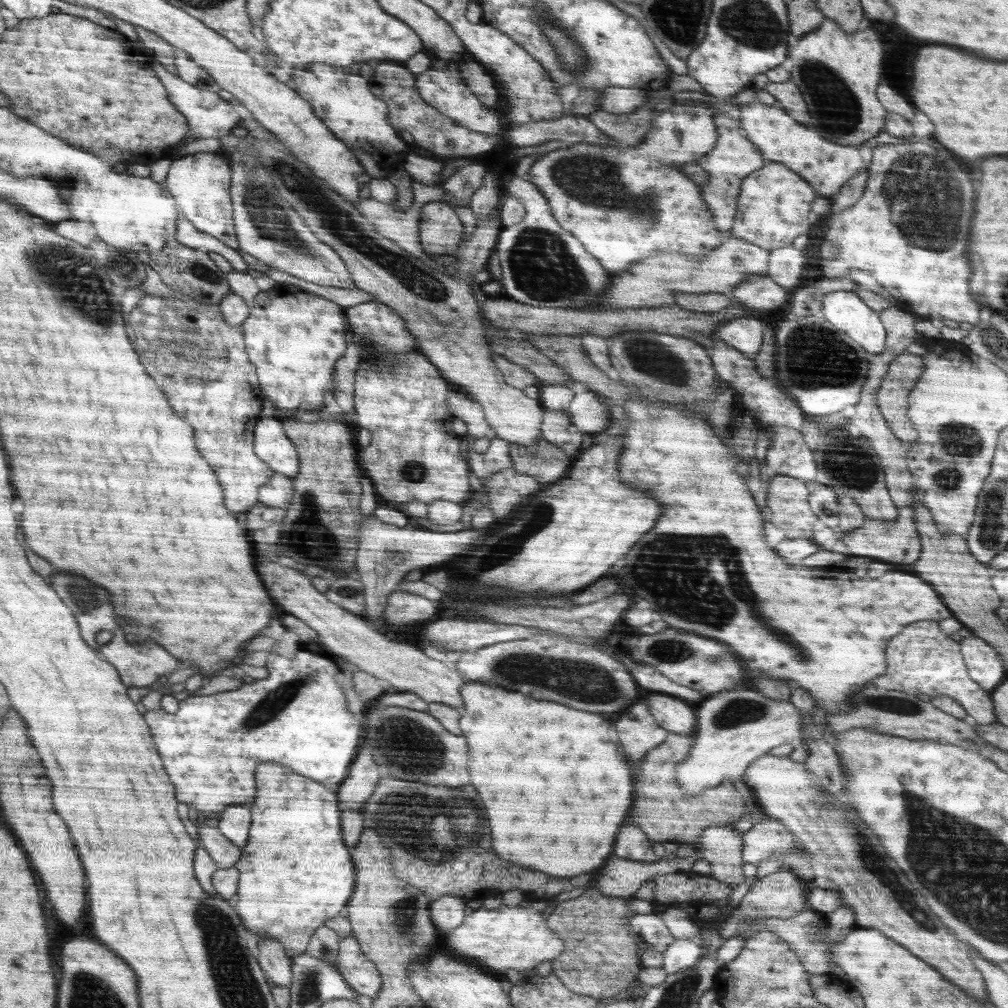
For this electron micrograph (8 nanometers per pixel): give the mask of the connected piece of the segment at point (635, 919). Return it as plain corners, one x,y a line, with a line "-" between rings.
660,910
651,914
635,914
629,918
629,925
643,936
647,947
656,952
663,953
675,939
660,917

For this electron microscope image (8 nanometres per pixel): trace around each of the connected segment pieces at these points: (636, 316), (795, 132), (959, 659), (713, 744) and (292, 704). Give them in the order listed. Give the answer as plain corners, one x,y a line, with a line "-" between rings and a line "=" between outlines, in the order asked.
507,296
484,297
483,315
492,329
504,329
519,339
530,335
580,335
595,334
596,336
612,337
617,332
626,330
651,330
662,334
681,336
709,349
715,341
713,332
724,322
748,316
749,306
737,301
718,313
701,313
676,306
662,305
644,307
643,309
616,309
603,311
584,311
580,309
538,308
530,306
=
760,102
738,106
742,129
755,142
770,161
782,163
801,175
814,187
816,194
832,198
841,186
854,178
865,166
869,166
873,149
836,144
816,134
812,128
799,123
781,107
768,106
=
912,622
904,626
900,634
888,640
886,646
886,670
882,678
874,678
872,684
884,690
900,690
908,694
927,694
930,697
949,696
960,703
967,714
977,723
989,725
997,721
993,711
991,692
986,692
969,678
968,669
961,653
960,642
942,632
939,622
=
738,690
726,692
718,696
707,696
708,700
700,703
697,714
697,726
690,736
693,738
693,748
689,757
677,767
677,783
687,795
695,795
708,787
715,787
721,782
734,782
746,778
746,772
751,764
764,753
786,743
799,743
805,738
803,731
803,716
784,700
772,700
756,690
=
303,646
293,657
270,654
265,667
268,671
266,678
244,684
238,689
212,696
186,698
183,695
178,712
174,714
162,709
144,713
156,738
156,746
160,746
158,752
164,756
164,766
168,766
172,782
176,782
180,802
203,812
206,818
222,814
227,806
240,802
250,805
255,800
258,784
254,780
254,772
260,762
280,762
284,766
292,766
296,773
316,778
316,782
324,782
324,786
330,786
332,790
338,790
340,782
349,776
346,768
351,768
350,764
356,756
354,752
360,740
362,718
349,709
347,692
334,679
339,669
333,656
318,647

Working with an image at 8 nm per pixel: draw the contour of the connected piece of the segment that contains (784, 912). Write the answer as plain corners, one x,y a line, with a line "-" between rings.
780,869
774,874
764,876
762,880
755,881
750,886
750,890
744,895
737,909
731,912
731,917
726,917
722,922
718,923
717,929
720,936
724,941
734,936
737,928
739,928
745,918
760,916
760,918
770,920
772,917
781,919
795,917
808,906
808,894
811,887
810,883
803,882
789,869

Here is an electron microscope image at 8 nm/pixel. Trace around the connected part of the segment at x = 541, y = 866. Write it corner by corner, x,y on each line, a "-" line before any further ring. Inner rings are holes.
467,681
462,689
463,713
459,720
462,728
462,736
468,738
468,746
472,746
472,784
476,790
480,790
480,798
484,798
484,804
488,806
488,820
492,822
492,844
496,846
496,852
500,858
508,858
510,862
516,862
520,866
528,866
538,872
546,872
552,876
568,878
576,876
582,872
590,872
598,866
604,864
608,858
612,844
616,840
616,832
620,824
624,822
628,808
632,804
632,778
628,764
624,756
620,756
618,748
614,742
610,742
610,722
604,720
600,714
584,712
584,710
574,710
564,704
556,702
546,702
546,700
534,700
528,696
522,696
520,692
510,692
508,689
498,688
498,686
488,686
482,682

